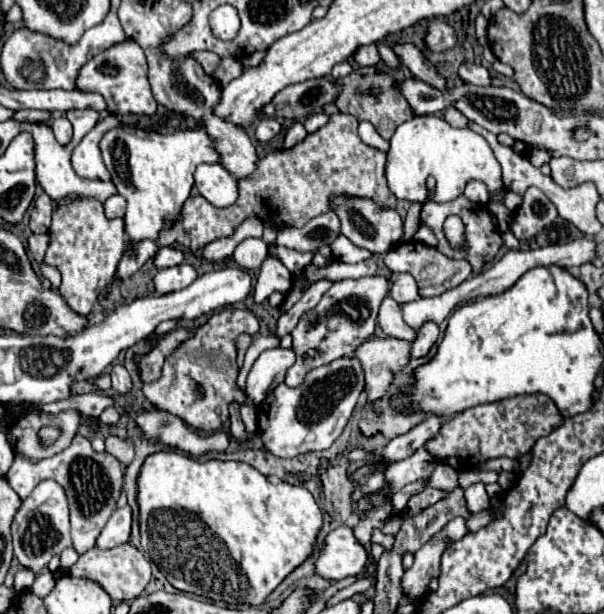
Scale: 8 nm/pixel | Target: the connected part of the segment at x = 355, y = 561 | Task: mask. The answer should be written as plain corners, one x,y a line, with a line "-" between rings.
338,526
326,536
314,568
316,574
326,580
342,580
346,576
356,576
364,572
366,562
366,548
356,542
350,528

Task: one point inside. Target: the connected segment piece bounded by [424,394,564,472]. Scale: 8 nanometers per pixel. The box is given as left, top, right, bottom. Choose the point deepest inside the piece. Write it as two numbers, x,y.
509,428

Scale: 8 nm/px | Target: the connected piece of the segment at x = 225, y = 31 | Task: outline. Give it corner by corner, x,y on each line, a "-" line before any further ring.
222,4
210,12
210,28
218,40
234,40
240,30
240,18
234,6

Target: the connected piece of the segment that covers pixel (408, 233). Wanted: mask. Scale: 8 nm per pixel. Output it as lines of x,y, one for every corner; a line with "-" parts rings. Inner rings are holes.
414,202
410,208
408,208
408,214
406,214
406,220
404,220
404,240
412,240
418,226
420,226
420,210
422,210
422,204
424,202

